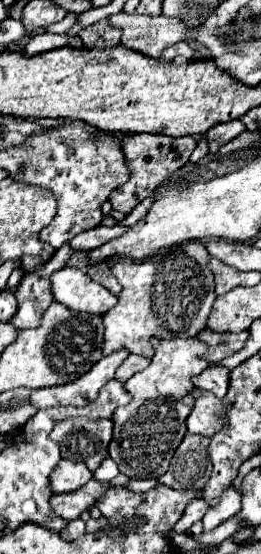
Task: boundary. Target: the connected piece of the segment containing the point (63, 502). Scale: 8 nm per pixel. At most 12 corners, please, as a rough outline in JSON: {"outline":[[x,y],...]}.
{"outline":[[91,479],[81,491],[53,495],[51,503],[63,519],[79,519],[109,481]]}

